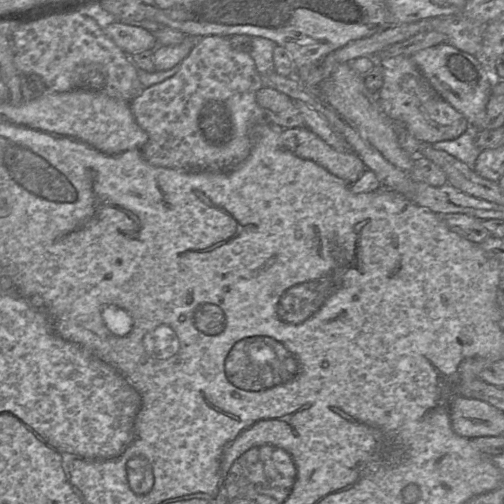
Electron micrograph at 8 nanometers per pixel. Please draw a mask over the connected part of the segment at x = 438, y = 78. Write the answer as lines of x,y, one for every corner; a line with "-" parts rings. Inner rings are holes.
447,43
425,48
410,57
440,97
460,112
471,127
481,123
495,81
492,72
485,69
475,57

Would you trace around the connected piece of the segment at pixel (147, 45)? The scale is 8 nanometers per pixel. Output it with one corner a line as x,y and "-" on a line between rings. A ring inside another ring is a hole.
114,22
104,29
105,34
127,55
135,55
158,46
155,36
140,27

